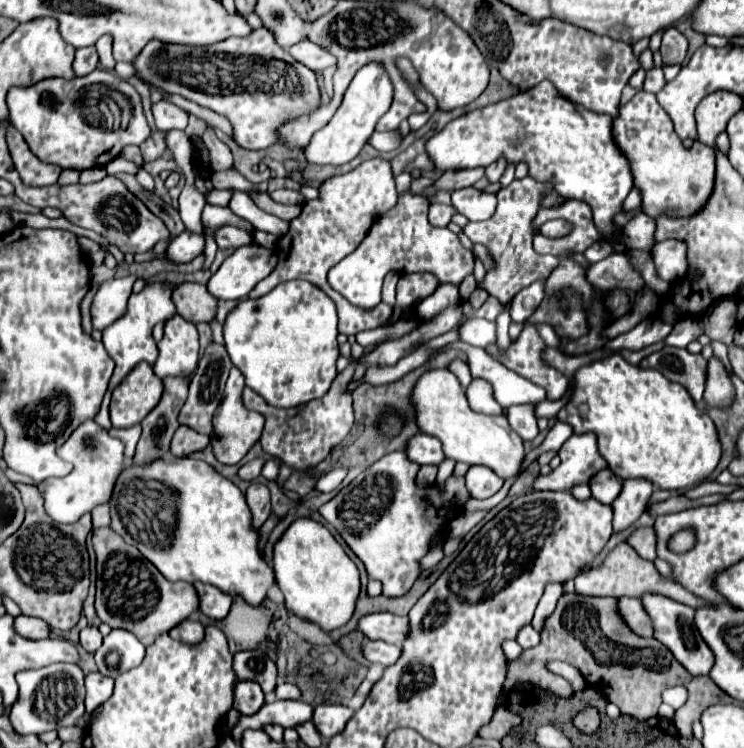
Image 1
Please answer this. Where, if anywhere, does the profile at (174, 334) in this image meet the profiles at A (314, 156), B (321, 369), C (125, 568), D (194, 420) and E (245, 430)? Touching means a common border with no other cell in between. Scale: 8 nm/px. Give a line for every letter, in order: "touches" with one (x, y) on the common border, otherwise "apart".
A: apart
B: apart
C: apart
D: touches (196, 366)
E: apart

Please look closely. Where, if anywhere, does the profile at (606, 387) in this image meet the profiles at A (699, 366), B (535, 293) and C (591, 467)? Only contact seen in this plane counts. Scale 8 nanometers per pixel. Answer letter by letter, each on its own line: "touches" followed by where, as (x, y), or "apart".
A: touches (680, 385)
B: apart
C: touches (596, 444)

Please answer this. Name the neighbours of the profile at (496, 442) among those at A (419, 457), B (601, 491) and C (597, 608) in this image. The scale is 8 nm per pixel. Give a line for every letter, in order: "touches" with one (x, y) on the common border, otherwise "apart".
A: touches (437, 440)
B: apart
C: apart

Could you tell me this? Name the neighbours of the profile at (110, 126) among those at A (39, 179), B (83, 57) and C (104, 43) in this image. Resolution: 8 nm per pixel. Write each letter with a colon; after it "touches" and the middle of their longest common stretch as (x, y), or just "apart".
A: touches (31, 149)
B: touches (87, 73)
C: touches (105, 69)

